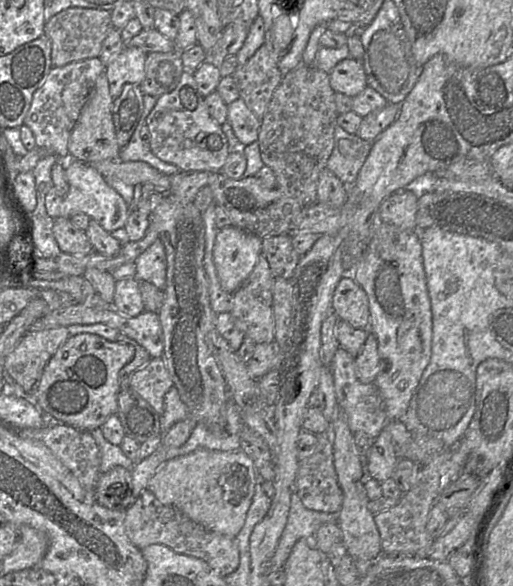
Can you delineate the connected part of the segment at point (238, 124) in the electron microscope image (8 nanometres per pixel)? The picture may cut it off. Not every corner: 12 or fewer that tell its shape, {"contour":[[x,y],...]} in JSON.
{"contour":[[239,98],[227,121],[242,145],[258,141],[261,121]]}

